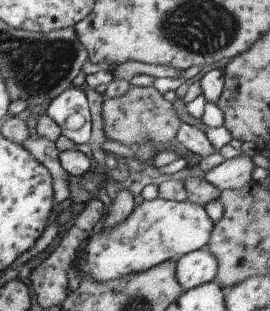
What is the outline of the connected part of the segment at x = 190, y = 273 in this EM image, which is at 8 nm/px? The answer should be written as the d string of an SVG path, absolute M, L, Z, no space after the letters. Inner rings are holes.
M205 247L182 255L175 263L175 279L181 291L214 280L217 259Z

